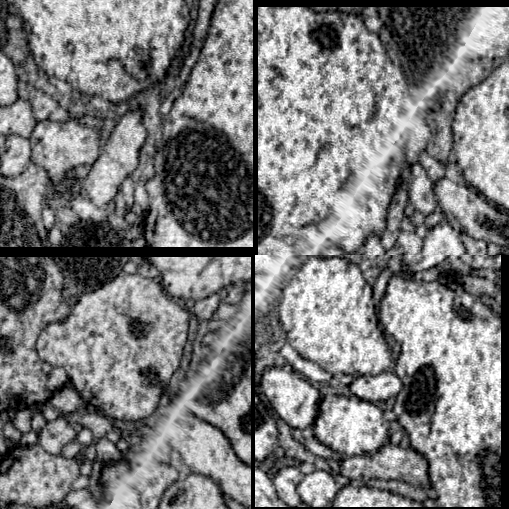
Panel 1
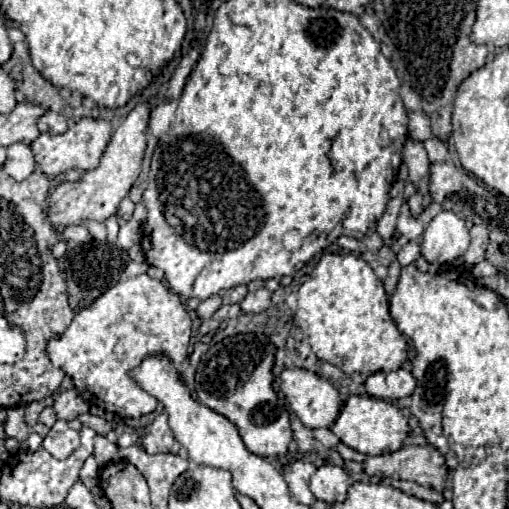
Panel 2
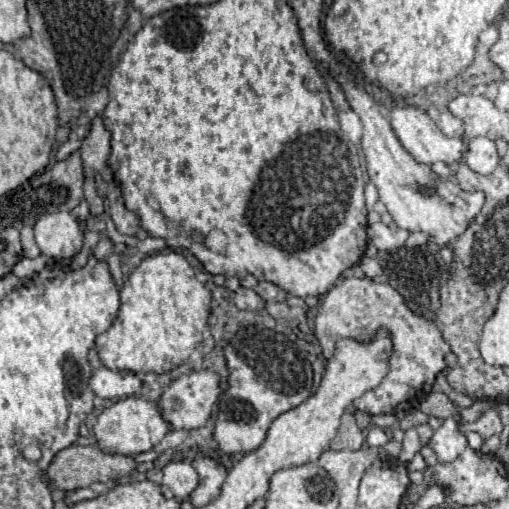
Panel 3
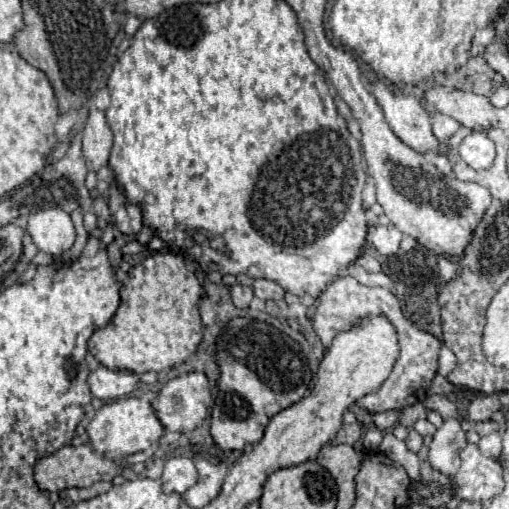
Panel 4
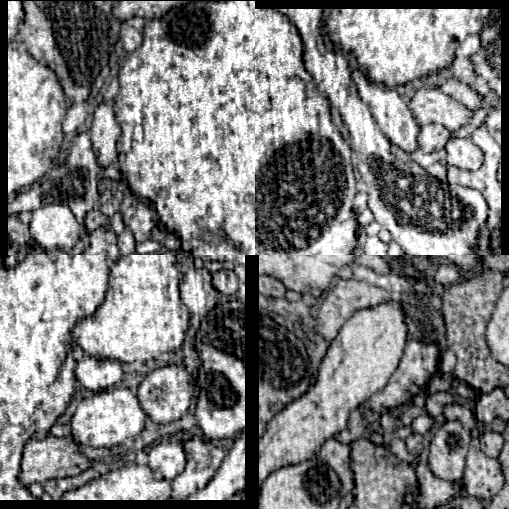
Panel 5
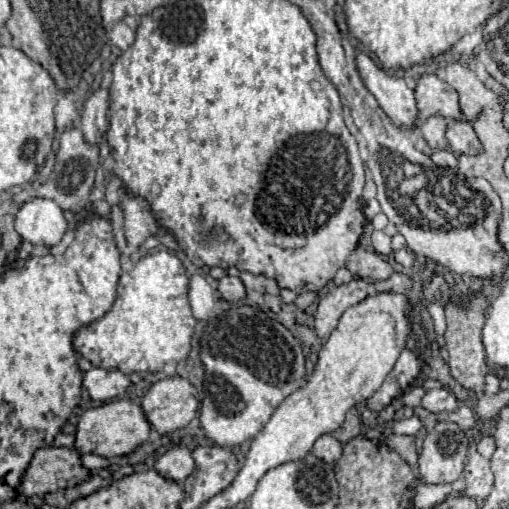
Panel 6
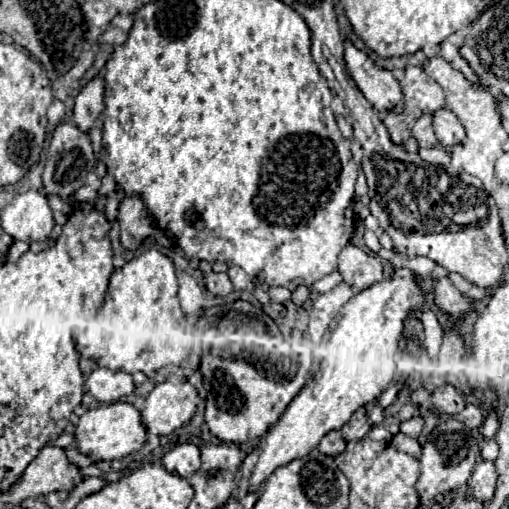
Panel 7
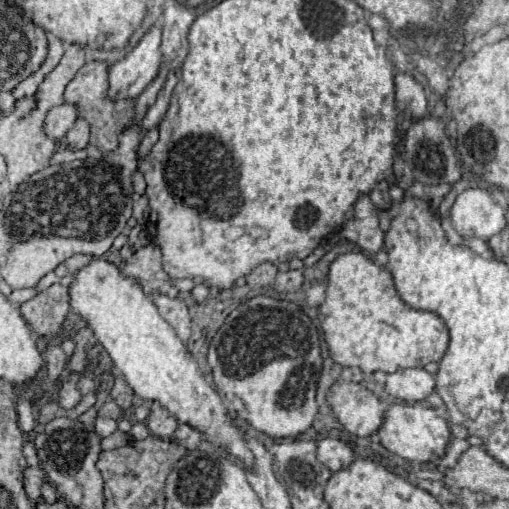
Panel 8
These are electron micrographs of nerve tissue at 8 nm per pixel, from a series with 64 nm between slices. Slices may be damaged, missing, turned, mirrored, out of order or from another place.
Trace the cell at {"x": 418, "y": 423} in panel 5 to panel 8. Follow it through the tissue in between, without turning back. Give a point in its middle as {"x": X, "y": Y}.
{"x": 104, "y": 427}

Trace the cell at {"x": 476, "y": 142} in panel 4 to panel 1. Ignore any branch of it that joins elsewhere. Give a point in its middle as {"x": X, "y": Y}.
{"x": 14, "y": 158}

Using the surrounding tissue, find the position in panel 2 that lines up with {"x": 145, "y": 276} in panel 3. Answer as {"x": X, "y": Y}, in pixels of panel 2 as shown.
{"x": 363, "y": 276}

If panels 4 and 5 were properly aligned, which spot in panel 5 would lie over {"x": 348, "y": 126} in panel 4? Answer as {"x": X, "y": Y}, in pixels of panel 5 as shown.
{"x": 340, "y": 134}

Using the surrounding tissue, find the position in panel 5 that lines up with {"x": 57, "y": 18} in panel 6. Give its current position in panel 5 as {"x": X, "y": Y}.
{"x": 65, "y": 18}

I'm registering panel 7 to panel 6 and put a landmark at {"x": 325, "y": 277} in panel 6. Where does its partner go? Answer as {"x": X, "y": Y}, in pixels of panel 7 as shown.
{"x": 317, "y": 276}

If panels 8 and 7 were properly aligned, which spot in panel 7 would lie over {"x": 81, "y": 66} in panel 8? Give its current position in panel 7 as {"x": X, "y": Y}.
{"x": 419, "y": 65}

